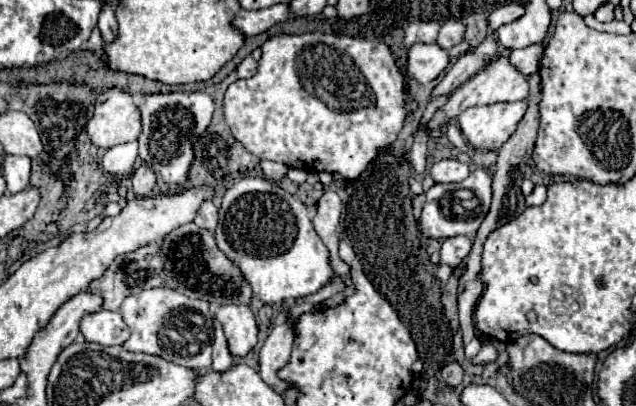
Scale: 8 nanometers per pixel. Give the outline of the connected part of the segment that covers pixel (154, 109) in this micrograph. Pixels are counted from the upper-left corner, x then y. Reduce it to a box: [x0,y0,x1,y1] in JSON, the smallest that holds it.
[138,92,214,192]

